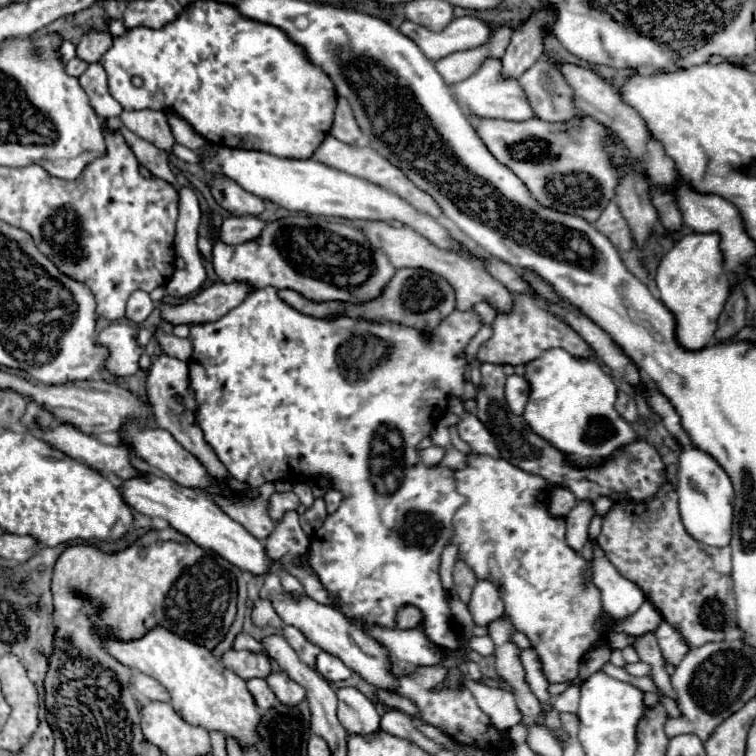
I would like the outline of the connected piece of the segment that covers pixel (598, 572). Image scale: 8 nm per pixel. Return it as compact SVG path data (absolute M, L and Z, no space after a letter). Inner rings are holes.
M593 542L593 562L591 562L591 578L593 584L601 590L601 606L615 618L631 616L645 602L643 590L623 578L619 570L609 562L607 554L601 550L597 542Z

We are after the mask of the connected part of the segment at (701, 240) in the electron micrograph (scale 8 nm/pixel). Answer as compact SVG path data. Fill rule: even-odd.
M715 234L683 236L661 260L655 276L659 298L675 316L675 338L685 350L701 350L715 342L713 332L729 296L729 280L719 262L719 238Z

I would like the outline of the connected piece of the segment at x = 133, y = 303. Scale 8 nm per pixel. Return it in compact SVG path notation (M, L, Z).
M137 290L135 294L131 294L129 302L127 302L127 318L133 322L133 324L141 324L147 320L147 316L153 312L155 304L151 300L151 296L143 290Z

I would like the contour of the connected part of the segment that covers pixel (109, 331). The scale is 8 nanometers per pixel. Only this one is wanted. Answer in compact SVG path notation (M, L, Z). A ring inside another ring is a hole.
M113 322L107 328L103 328L95 344L105 346L109 350L109 356L105 358L105 368L115 376L131 376L139 370L139 356L141 348L135 342L135 328L129 324Z

